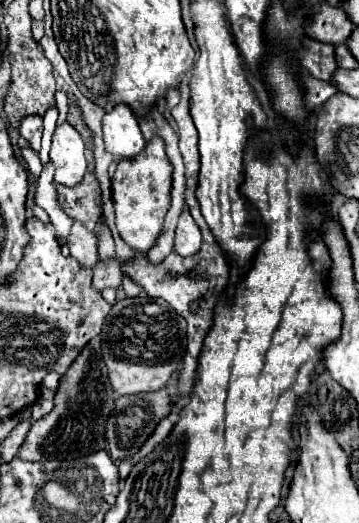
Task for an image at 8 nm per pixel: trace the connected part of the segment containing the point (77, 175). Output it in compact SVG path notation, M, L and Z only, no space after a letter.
M60 124L52 136L52 162L58 166L54 180L60 184L74 186L82 180L86 172L86 158L84 158L84 140L80 134L68 124Z

